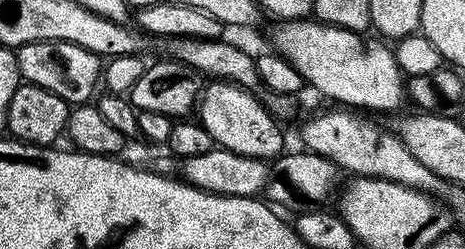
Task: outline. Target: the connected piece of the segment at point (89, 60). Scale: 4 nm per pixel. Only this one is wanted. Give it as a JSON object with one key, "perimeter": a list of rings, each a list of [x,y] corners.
{"perimeter":[[[36,41],[16,46],[17,66],[22,82],[38,85],[59,95],[70,106],[76,107],[94,100],[97,85],[103,81],[103,61],[96,53],[70,41]]]}

